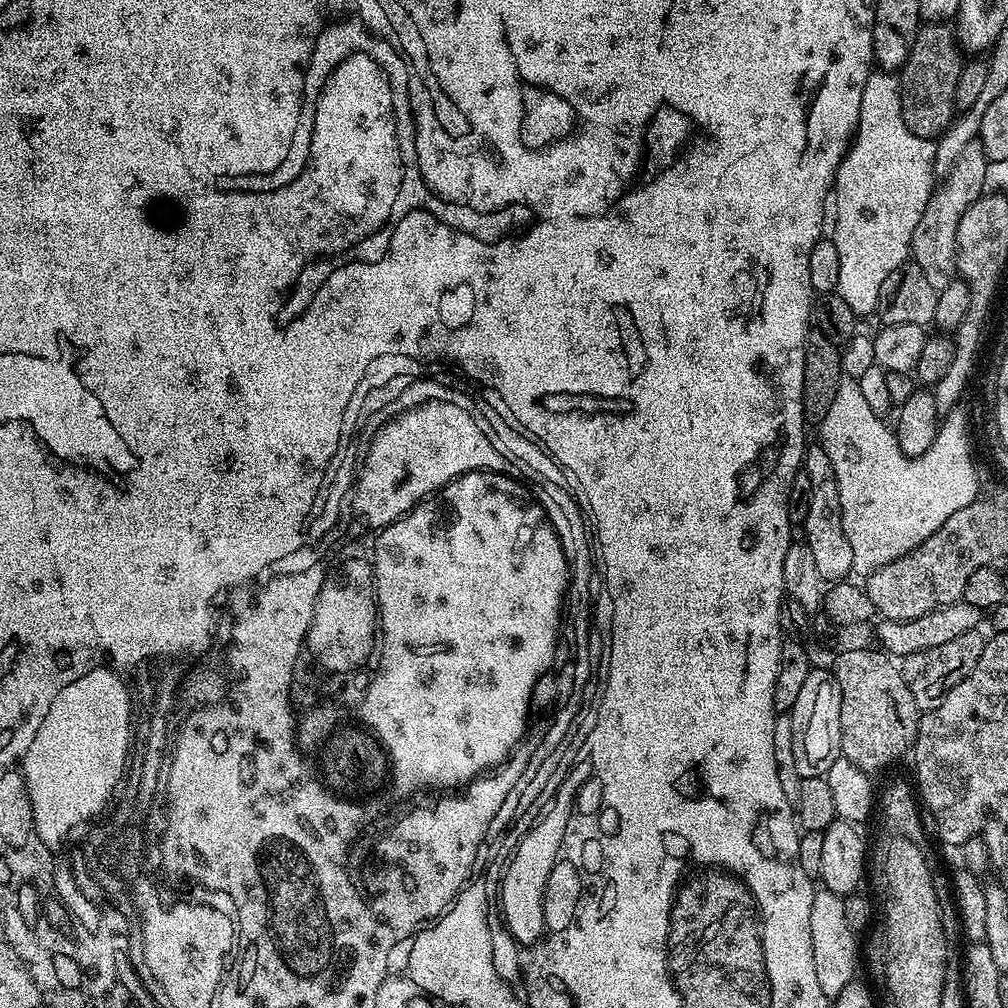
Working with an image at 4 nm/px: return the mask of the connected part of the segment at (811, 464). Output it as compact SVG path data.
M822 446L809 447L804 453L803 471L810 478L810 510L806 510L806 522L802 525L806 542L814 554L814 563L818 565L821 581L840 582L844 575L852 572L854 550L850 550L850 538L846 538L846 530L842 530L842 502L838 498L838 486L834 466Z

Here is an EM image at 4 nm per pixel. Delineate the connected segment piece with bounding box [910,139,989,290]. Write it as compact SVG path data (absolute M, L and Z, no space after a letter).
M979 139L972 140L967 143L966 148L962 151L961 157L954 163L953 169L950 170L948 176L943 181L942 187L935 193L925 208L925 212L921 216L916 228L910 232L910 256L918 266L922 266L922 274L926 274L926 279L930 282L930 286L934 286L938 290L950 286L950 282L957 279L956 270L956 239L958 238L958 222L962 222L962 214L966 214L966 210L970 210L970 206L979 196L984 195L987 185L987 168L989 158L984 153L984 147L980 145Z

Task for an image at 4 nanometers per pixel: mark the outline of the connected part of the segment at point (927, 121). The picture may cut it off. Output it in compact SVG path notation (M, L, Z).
M921 23L908 51L908 61L899 75L901 106L908 129L914 135L928 140L939 138L952 124L957 111L956 87L965 63L951 23Z

